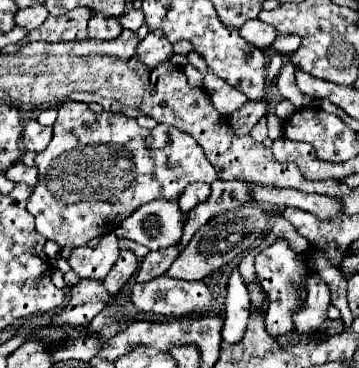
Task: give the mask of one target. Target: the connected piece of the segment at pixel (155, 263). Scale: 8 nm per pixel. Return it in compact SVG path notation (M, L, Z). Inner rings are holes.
M175 245L149 253L141 263L141 269L137 273L137 283L147 283L147 281L163 275L171 267L171 263L177 255L179 255L179 251Z

